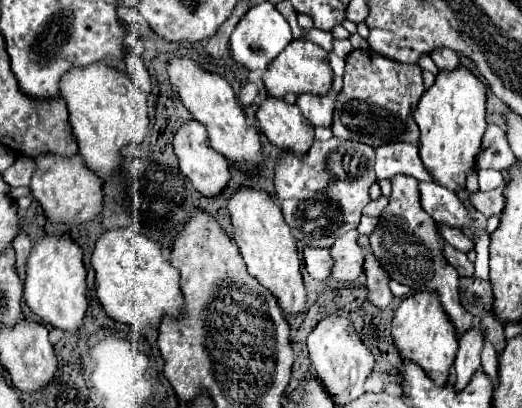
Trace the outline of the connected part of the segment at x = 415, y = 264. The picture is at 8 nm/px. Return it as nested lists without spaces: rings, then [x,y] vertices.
[[[394,176],[390,178],[392,184],[392,196],[388,206],[384,208],[380,216],[380,224],[370,234],[370,244],[374,256],[378,256],[378,262],[390,272],[390,278],[410,286],[412,290],[430,290],[436,292],[444,312],[448,314],[458,338],[462,338],[468,330],[474,326],[474,316],[466,312],[458,298],[458,272],[442,260],[442,244],[444,238],[438,234],[432,216],[426,216],[422,212],[422,206],[418,204],[418,180],[412,176]]]

